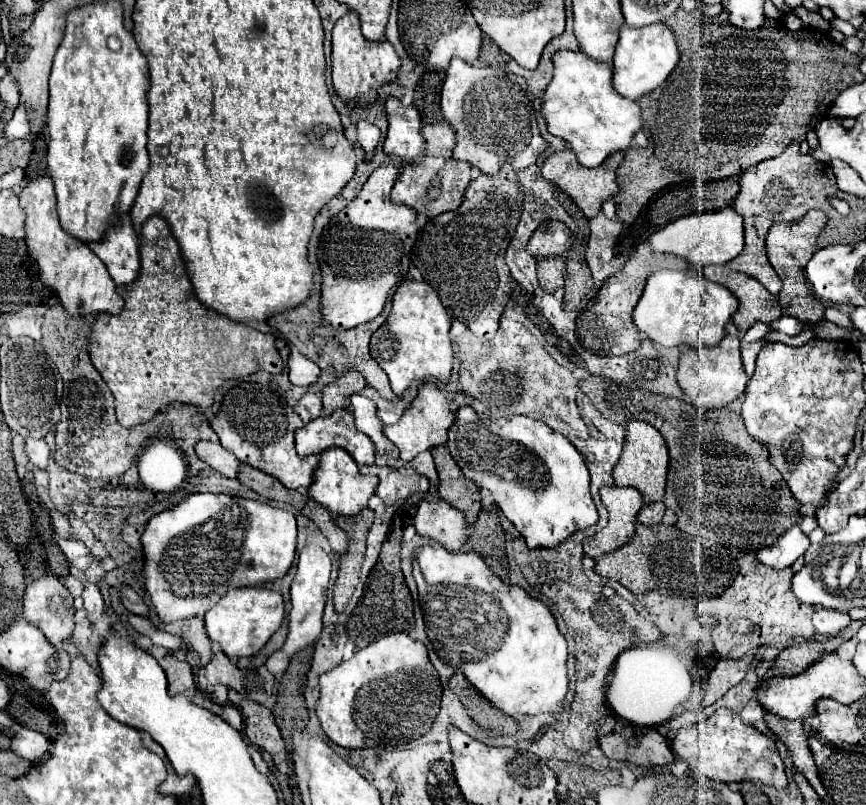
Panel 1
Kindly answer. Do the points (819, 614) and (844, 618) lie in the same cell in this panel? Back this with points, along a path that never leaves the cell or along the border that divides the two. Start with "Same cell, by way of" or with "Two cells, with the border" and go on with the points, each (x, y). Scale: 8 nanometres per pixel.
Same cell, by way of (832, 619)

